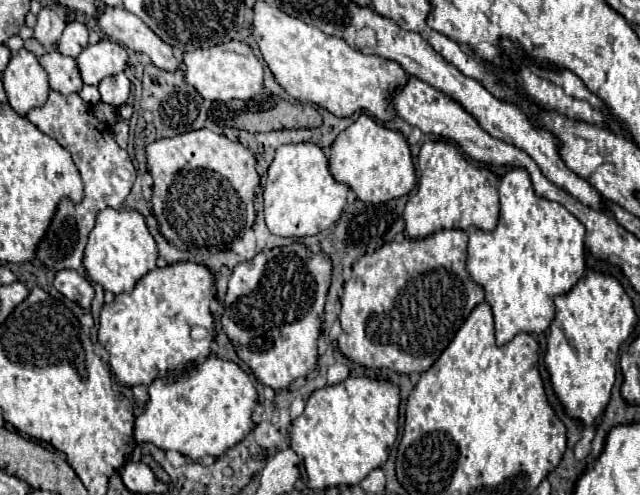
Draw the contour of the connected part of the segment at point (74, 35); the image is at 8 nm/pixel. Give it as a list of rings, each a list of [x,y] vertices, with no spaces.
[[[74,21],[74,23],[68,23],[56,49],[62,53],[62,55],[68,55],[68,57],[78,57],[82,53],[82,49],[88,45],[88,29]]]

